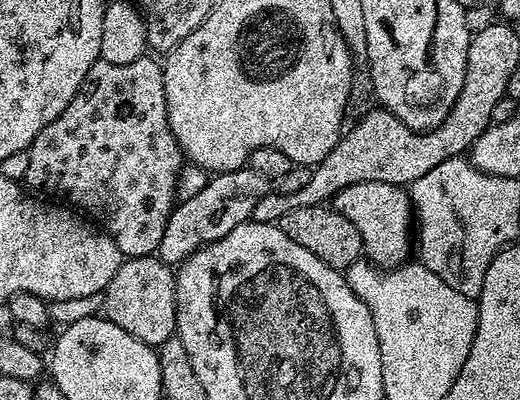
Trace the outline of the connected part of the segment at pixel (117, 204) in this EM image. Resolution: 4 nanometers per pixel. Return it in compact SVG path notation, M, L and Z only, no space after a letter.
M145 55L134 59L134 63L121 65L97 59L86 71L86 79L74 99L66 103L66 111L46 123L26 150L30 163L23 184L33 194L55 199L87 215L108 234L125 258L146 257L159 250L164 228L177 204L176 180L186 161L168 126L164 70L159 60L151 61L150 57Z

